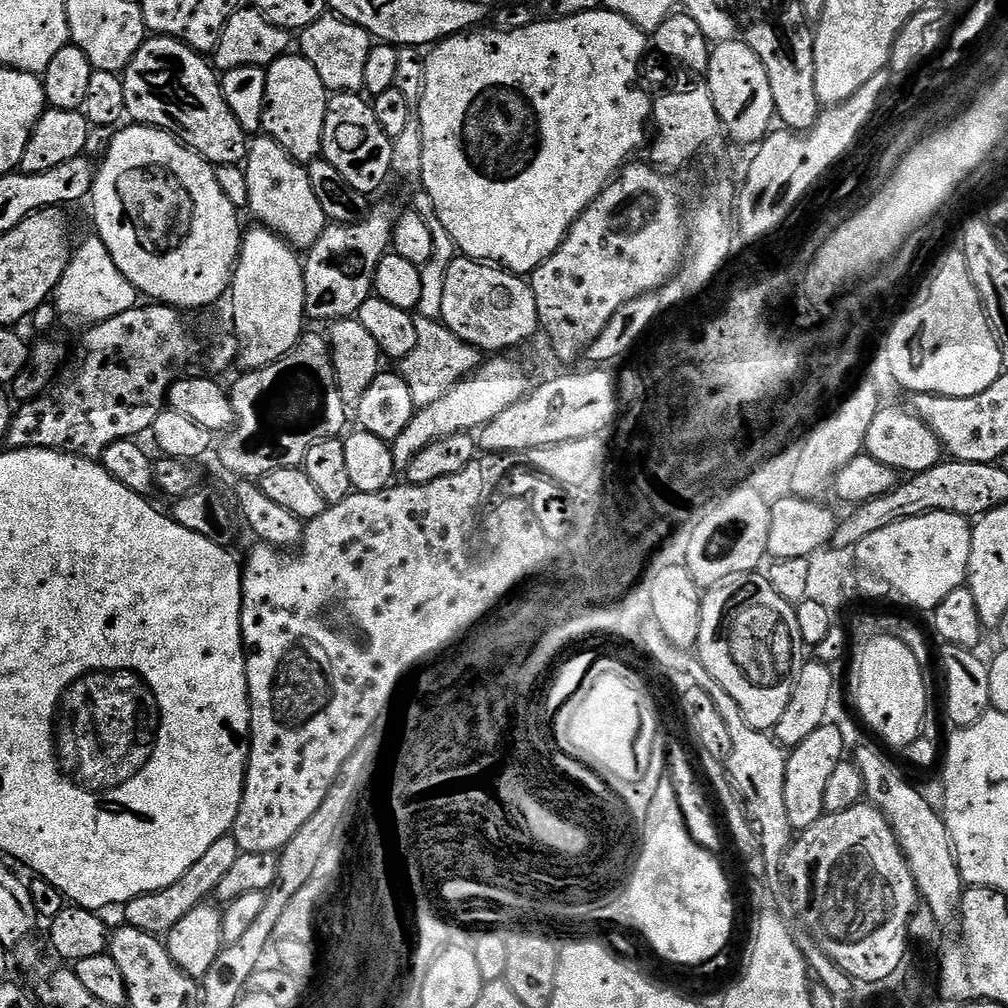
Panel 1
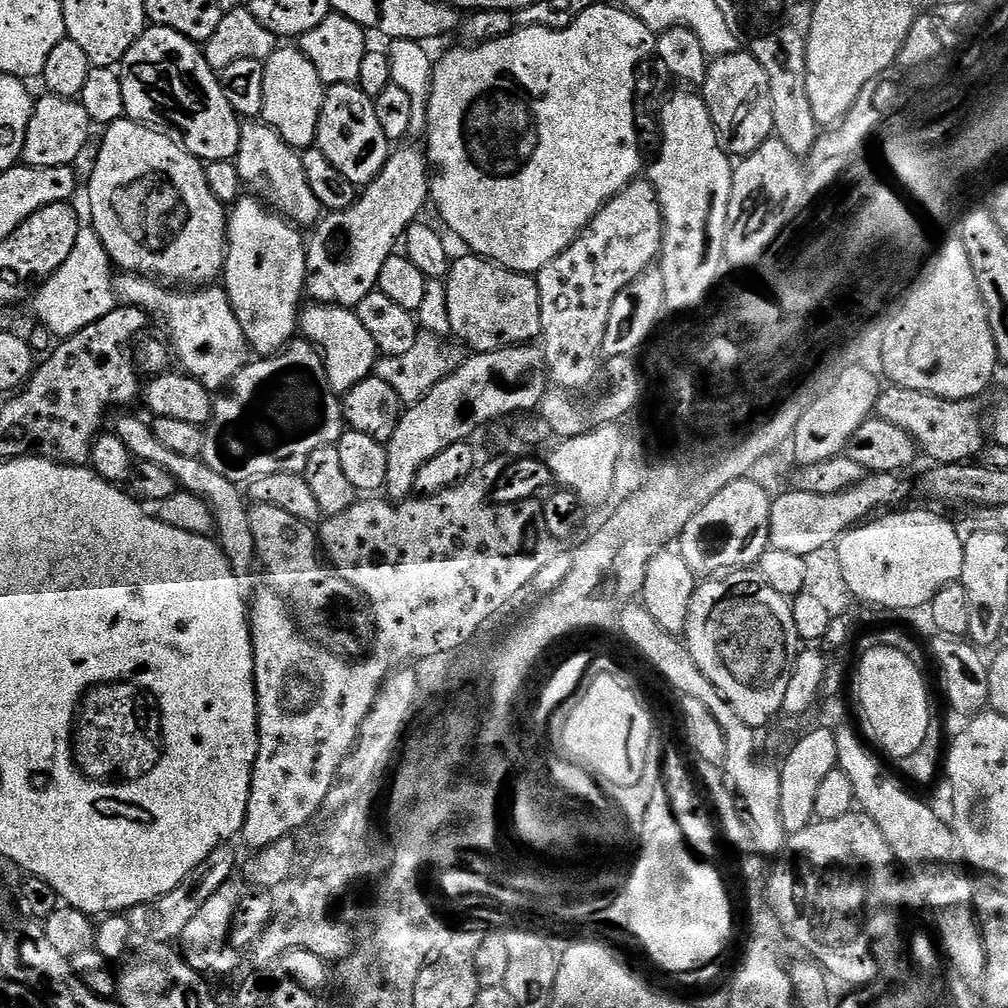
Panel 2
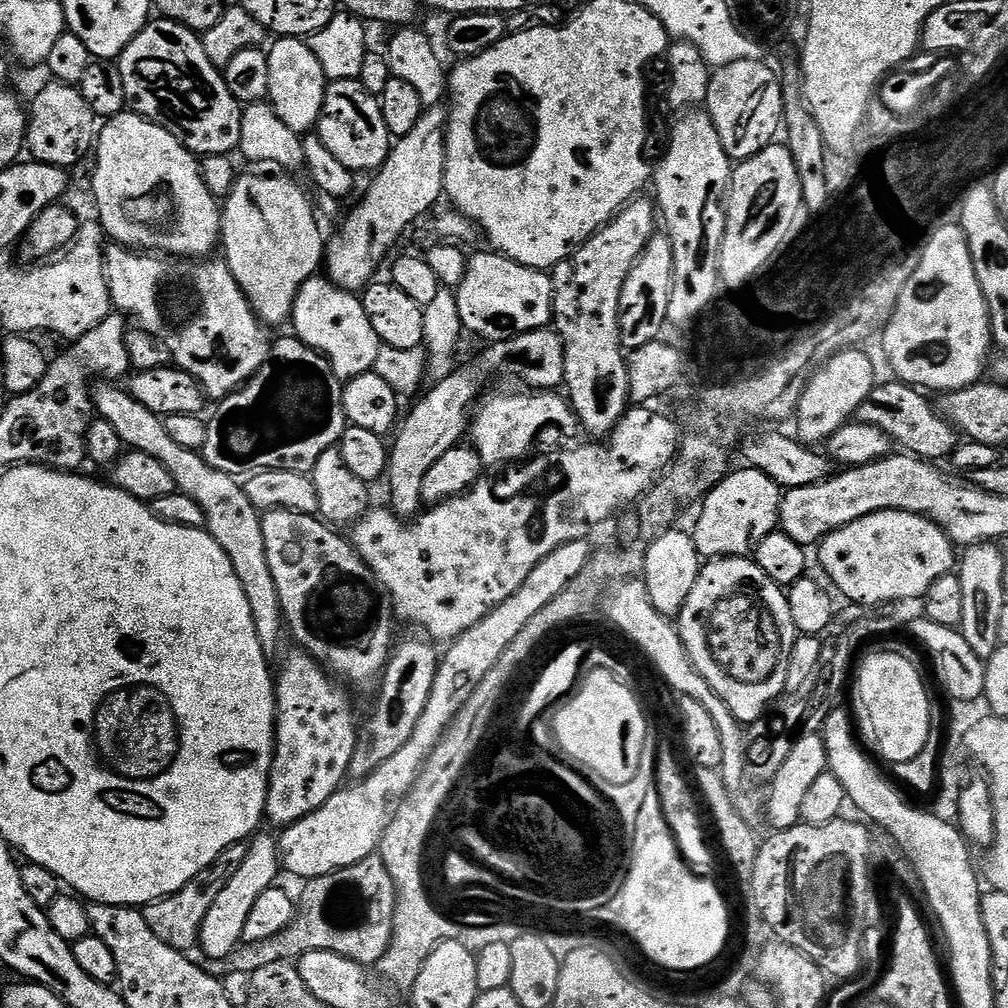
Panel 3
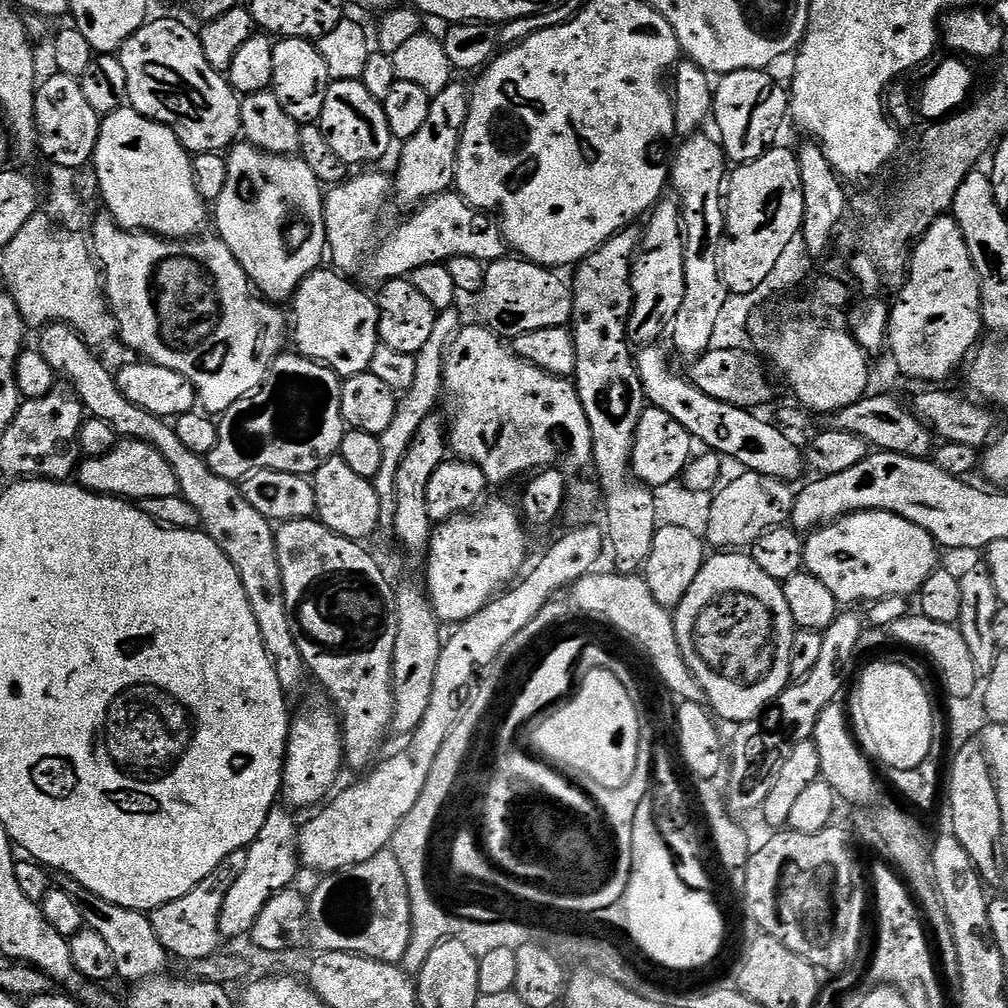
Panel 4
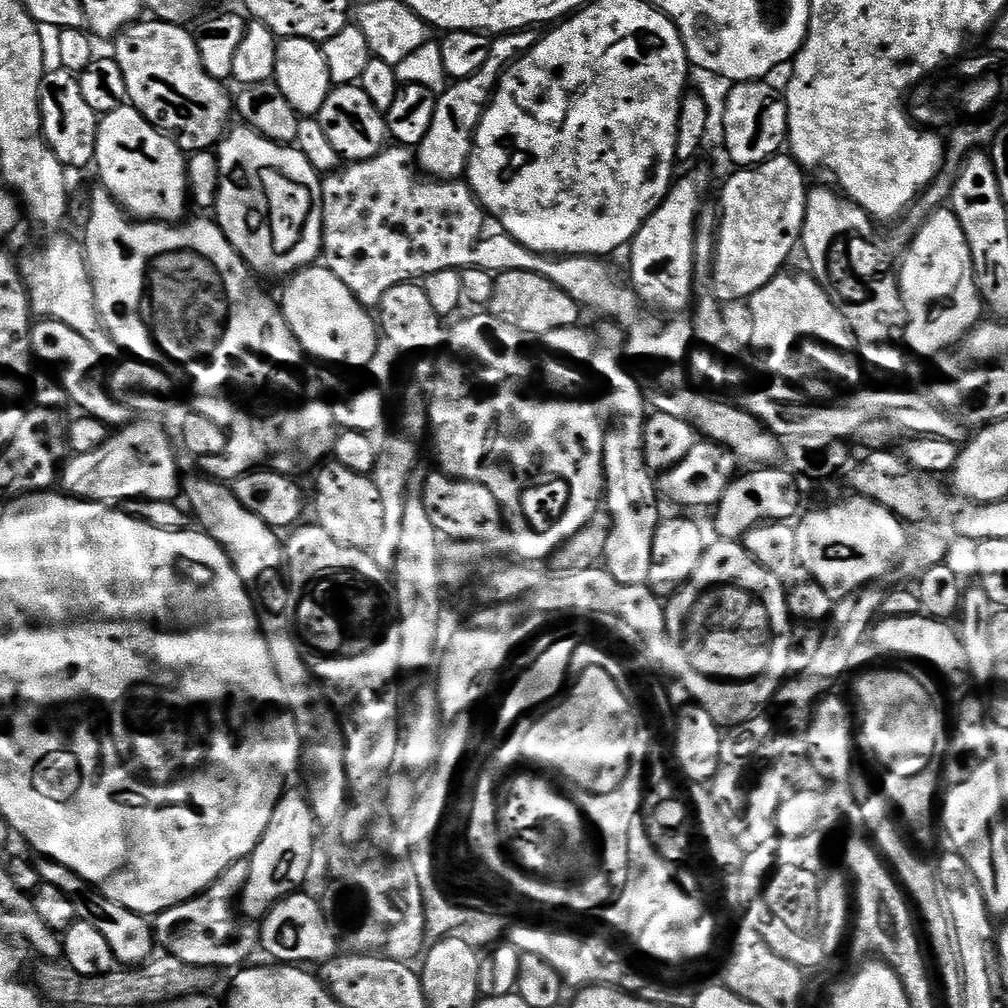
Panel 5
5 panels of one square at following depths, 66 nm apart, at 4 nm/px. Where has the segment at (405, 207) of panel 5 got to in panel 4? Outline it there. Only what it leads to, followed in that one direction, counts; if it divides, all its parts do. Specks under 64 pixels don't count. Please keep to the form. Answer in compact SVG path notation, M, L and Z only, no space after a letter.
M368 170L365 176L353 175L344 181L327 189L324 198L324 225L328 235L327 251L330 253L330 260L333 260L335 267L341 273L364 272L375 282L385 280L398 280L407 277L414 270L418 270L427 264L444 264L449 260L458 258L474 258L481 262L503 260L506 256L506 245L500 234L500 225L491 215L485 214L467 204L464 197L455 190L449 190L440 196L433 196L431 200L424 201L415 209L416 212L405 224L400 224L380 244L380 249L368 260L368 243L372 240L372 231L376 228L376 219L380 216L380 207L384 199L390 196L390 180L380 172Z

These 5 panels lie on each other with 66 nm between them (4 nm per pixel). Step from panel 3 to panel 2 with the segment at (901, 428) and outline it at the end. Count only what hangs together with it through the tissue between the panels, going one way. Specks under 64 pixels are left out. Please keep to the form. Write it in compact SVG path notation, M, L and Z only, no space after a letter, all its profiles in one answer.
M888 386L881 391L875 406L875 415L886 422L894 422L894 426L902 426L914 437L919 449L936 464L963 464L979 457L981 448L985 447L984 432L980 429L980 412L972 400L947 400L922 390L897 388Z

